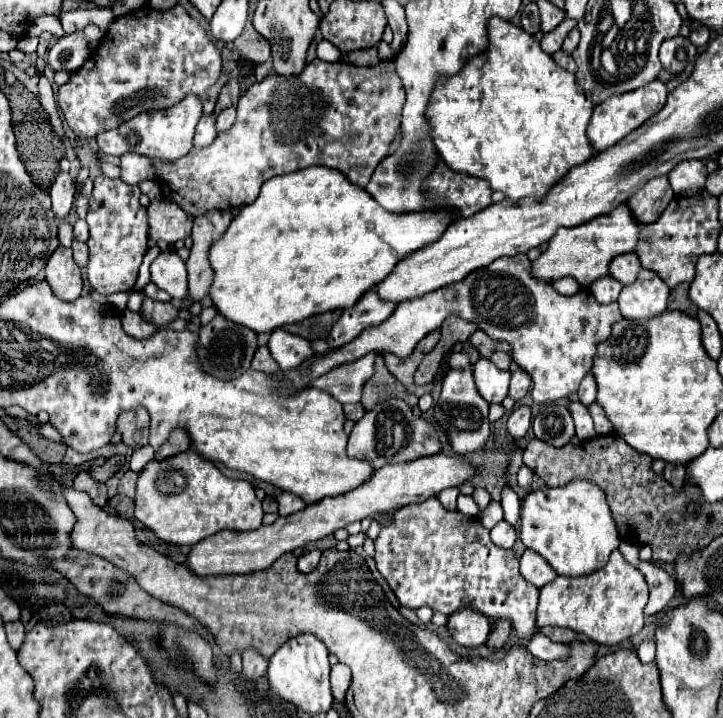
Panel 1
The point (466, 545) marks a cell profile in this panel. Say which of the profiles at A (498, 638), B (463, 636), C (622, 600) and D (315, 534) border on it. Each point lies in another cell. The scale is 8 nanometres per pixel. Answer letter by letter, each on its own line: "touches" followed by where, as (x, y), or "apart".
A: touches (505, 619)
B: touches (474, 610)
C: touches (536, 607)
D: touches (412, 504)

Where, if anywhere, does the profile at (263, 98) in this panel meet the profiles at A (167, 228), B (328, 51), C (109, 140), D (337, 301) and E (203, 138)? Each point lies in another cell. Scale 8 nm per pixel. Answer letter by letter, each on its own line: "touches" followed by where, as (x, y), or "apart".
A: touches (179, 206)
B: touches (327, 60)
C: touches (174, 159)
D: touches (299, 170)
E: touches (206, 146)

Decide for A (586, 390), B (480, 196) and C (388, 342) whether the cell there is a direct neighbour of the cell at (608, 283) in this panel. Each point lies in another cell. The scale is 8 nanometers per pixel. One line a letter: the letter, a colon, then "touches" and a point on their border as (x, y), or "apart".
A: apart
B: apart
C: touches (597, 300)

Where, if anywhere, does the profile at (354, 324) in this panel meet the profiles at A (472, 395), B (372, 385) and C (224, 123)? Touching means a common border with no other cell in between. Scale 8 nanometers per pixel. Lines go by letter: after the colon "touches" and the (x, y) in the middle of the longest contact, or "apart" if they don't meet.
A: apart
B: apart
C: apart

